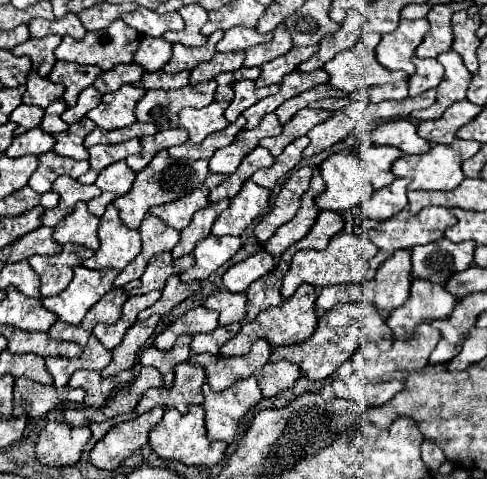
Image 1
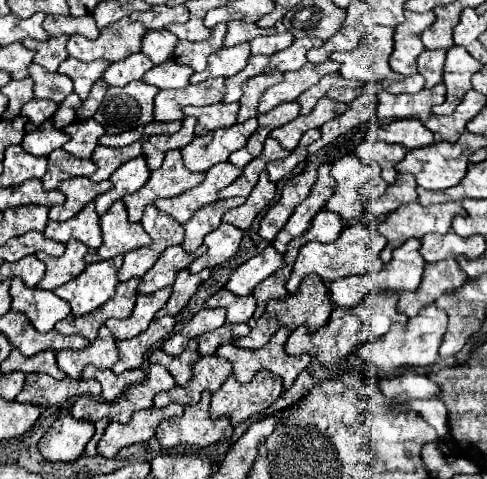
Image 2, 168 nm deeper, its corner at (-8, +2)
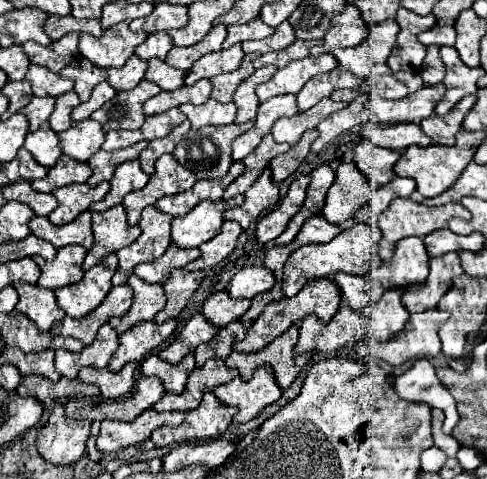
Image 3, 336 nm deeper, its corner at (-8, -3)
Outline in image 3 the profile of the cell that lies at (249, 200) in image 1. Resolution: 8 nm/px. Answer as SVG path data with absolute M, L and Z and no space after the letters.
M266 167L264 173L260 175L260 179L246 191L244 203L240 207L226 209L226 213L222 217L238 221L242 225L242 229L248 229L248 225L252 221L256 221L260 217L260 213L274 207L278 203L278 199L280 199L278 197L278 187L272 179L270 169Z

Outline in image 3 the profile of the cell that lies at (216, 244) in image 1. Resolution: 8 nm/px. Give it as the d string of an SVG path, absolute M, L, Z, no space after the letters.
M224 221L220 233L214 239L200 245L200 251L202 251L200 259L188 263L184 269L198 271L198 269L214 267L216 263L220 263L224 257L228 257L234 251L240 233L242 233L242 227L236 221Z

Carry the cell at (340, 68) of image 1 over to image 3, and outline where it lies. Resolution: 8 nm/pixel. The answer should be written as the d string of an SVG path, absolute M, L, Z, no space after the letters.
M386 19L378 25L372 25L360 45L348 49L332 49L330 53L338 59L340 69L346 69L360 79L388 75L390 69L386 65L386 57L392 51L396 35L398 23L394 19Z

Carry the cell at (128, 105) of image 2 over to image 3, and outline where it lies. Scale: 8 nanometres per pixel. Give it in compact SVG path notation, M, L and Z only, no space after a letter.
M142 79L134 89L116 93L114 99L96 109L92 113L92 119L96 119L104 131L138 129L140 123L144 123L144 113L142 113L144 101L158 93L160 89L152 81Z

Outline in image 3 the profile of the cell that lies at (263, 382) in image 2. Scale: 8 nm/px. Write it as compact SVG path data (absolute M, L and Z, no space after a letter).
M262 365L254 371L254 377L250 381L236 377L232 383L224 383L216 387L214 395L224 405L238 407L238 415L234 417L234 423L246 423L254 419L266 405L278 401L282 389L274 379L272 367Z

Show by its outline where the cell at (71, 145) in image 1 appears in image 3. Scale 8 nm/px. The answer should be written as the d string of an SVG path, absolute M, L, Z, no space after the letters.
M94 119L74 121L72 127L62 131L58 137L62 153L76 161L88 161L104 143L102 125Z

